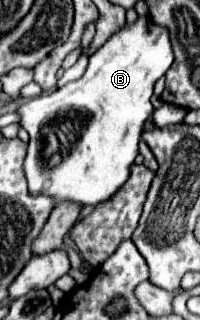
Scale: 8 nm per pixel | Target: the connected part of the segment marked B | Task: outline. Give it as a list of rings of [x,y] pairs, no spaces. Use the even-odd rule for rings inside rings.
[[[140,17],[134,23],[126,23],[108,37],[108,41],[88,59],[88,67],[80,79],[66,83],[54,93],[42,93],[40,97],[34,97],[24,105],[20,105],[16,109],[20,117],[20,127],[24,127],[30,135],[28,155],[24,161],[30,193],[52,195],[56,203],[70,199],[92,207],[112,197],[112,193],[116,193],[118,187],[126,183],[130,175],[128,169],[138,155],[138,141],[142,135],[144,121],[154,111],[150,103],[150,97],[154,93],[154,83],[170,69],[172,61],[174,61],[174,53],[172,53],[168,29],[154,23],[150,17]],[[48,129],[62,129],[64,137],[74,137],[74,141],[68,143],[68,151],[64,151],[60,165],[50,165],[50,161],[42,155]]]

